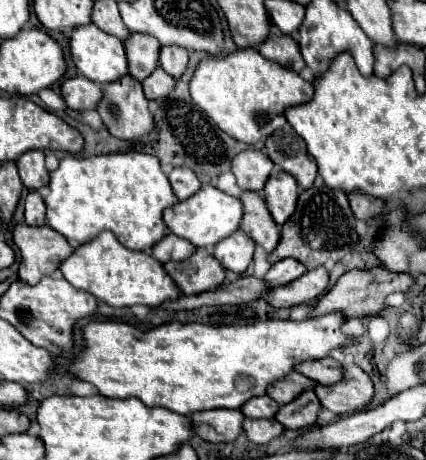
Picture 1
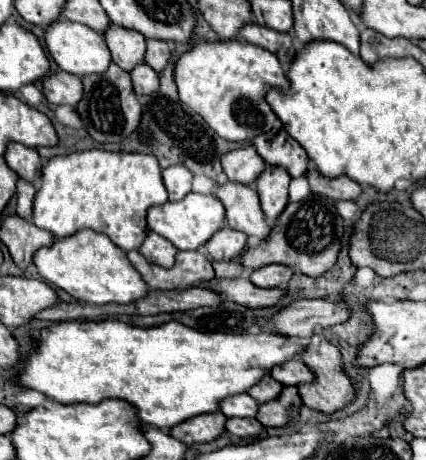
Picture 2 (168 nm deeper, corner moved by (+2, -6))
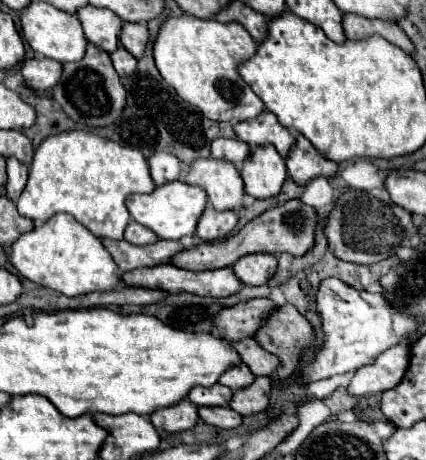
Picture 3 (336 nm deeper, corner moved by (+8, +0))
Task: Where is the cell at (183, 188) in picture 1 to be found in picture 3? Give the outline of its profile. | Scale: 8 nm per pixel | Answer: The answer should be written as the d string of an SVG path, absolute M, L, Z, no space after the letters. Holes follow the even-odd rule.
M152 154L152 158L148 158L148 166L156 186L174 182L180 176L180 162L174 154Z

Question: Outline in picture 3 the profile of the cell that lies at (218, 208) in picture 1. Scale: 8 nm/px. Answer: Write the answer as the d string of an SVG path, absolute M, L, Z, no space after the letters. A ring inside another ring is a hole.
M166 182L164 186L156 186L150 194L130 194L126 198L126 208L130 210L130 216L132 220L144 224L146 228L150 228L158 238L162 240L180 240L182 236L192 236L194 230L196 230L196 224L198 224L198 218L202 216L204 208L206 208L206 194L200 186L190 186L190 184L184 184L184 182Z

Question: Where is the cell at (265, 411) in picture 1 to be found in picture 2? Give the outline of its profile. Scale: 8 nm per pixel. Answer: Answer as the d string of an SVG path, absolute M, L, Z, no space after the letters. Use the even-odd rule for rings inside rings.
M240 394L240 396L232 396L228 400L224 400L220 404L220 410L230 416L230 418L252 418L258 414L258 404L252 400L250 394Z

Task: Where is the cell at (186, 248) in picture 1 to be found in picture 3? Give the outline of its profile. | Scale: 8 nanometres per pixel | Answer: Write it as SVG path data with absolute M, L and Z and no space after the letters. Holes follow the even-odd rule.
M132 220L124 230L124 240L128 240L130 244L136 244L136 246L146 246L146 244L154 244L158 240L158 236L150 228Z

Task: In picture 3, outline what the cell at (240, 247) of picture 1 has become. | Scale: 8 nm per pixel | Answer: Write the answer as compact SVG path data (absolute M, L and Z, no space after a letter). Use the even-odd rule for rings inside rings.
M206 206L204 214L200 216L200 222L196 226L196 234L204 240L204 242L212 242L212 240L220 240L232 234L234 226L238 222L236 212L224 210L212 210L212 206Z

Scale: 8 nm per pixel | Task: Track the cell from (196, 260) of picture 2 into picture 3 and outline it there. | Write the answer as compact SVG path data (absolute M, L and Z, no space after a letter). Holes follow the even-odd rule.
M102 238L102 244L110 252L114 262L118 264L120 272L166 264L176 252L182 250L182 244L174 242L174 240L158 240L148 246L136 246L126 240Z

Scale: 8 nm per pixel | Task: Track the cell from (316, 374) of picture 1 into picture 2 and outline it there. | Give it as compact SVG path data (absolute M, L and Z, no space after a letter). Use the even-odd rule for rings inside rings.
M290 360L290 362L278 364L272 368L270 376L274 376L284 386L298 386L298 384L314 380L314 372L310 368L306 368L306 364L302 360Z

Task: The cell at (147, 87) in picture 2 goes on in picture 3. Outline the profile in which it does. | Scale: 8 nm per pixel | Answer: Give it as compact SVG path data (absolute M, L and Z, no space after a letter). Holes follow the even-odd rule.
M118 46L112 54L110 54L112 66L118 72L118 76L128 76L136 70L136 58L132 54L128 54L128 50L124 50L122 46Z

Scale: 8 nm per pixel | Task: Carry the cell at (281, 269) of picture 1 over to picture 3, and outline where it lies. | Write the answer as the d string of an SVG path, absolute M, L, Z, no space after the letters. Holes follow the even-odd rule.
M246 254L232 264L232 270L242 284L260 286L276 272L276 264L278 260L274 254Z

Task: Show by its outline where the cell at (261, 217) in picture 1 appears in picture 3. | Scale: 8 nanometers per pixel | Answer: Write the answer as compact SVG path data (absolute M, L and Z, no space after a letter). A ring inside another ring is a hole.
M198 158L196 162L192 162L184 182L204 188L208 202L216 210L238 212L242 206L244 182L232 162L218 158Z

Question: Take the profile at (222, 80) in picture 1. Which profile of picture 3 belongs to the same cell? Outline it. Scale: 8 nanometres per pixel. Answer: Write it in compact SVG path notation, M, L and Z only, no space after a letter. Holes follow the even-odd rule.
M168 16L152 44L152 54L162 78L176 88L178 96L196 106L210 120L226 120L230 124L256 118L264 110L264 102L240 78L236 66L256 52L256 42L236 22L220 24L214 18L200 20L196 16Z

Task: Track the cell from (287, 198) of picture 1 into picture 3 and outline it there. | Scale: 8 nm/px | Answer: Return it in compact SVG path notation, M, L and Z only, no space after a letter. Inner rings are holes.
M256 146L240 166L240 176L250 196L272 198L286 180L286 164L274 146Z

